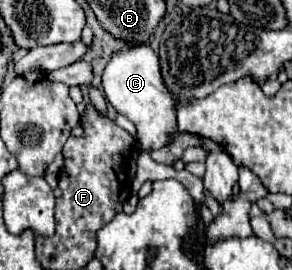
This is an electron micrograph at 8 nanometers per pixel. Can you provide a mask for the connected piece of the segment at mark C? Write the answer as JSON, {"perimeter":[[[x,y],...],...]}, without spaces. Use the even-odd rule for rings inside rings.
{"perimeter":[[[140,45],[140,47],[126,49],[122,53],[114,53],[104,69],[102,87],[104,87],[106,99],[110,101],[110,105],[120,115],[124,115],[126,119],[130,119],[134,123],[142,151],[162,149],[166,143],[176,139],[176,135],[178,135],[178,131],[176,131],[178,101],[170,93],[170,89],[164,85],[158,55],[148,45]]]}

